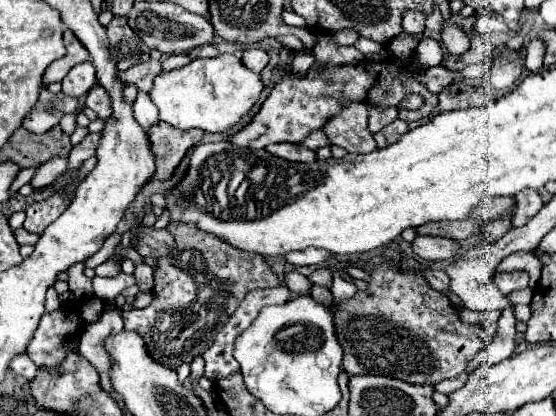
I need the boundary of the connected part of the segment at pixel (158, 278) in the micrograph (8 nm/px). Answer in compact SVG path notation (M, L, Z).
M174 221L166 229L174 235L174 251L168 257L156 259L152 303L144 309L126 311L122 317L124 329L142 333L156 361L176 369L210 347L214 333L228 321L250 289L276 287L280 279L262 257L238 251L196 225Z

